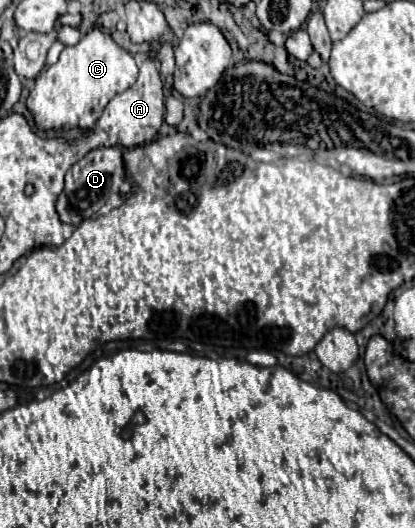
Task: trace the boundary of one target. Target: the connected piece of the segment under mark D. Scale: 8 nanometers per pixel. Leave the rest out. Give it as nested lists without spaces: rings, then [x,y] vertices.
[[[99,147],[89,151],[65,177],[65,189],[57,199],[57,211],[63,223],[79,225],[83,219],[97,215],[105,201],[119,191],[123,183],[123,159],[119,147]]]

